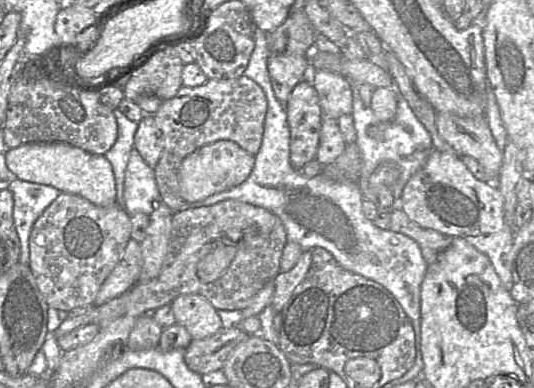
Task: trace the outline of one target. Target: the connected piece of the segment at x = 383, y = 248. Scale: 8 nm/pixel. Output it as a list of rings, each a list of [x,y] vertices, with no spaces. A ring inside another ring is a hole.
[[[255,28],[255,45],[244,75],[256,82],[264,91],[267,98],[267,113],[262,143],[255,156],[255,165],[251,174],[242,184],[216,193],[202,201],[185,203],[183,209],[210,206],[225,200],[238,200],[267,209],[281,219],[289,242],[299,244],[303,250],[312,250],[315,247],[324,248],[332,254],[338,264],[345,270],[364,276],[384,286],[397,299],[412,323],[416,347],[416,359],[412,366],[414,368],[418,363],[418,351],[420,351],[421,347],[421,284],[428,268],[421,248],[410,237],[390,230],[380,229],[373,224],[373,221],[366,218],[362,210],[363,194],[357,183],[334,181],[321,173],[312,178],[307,178],[292,167],[290,163],[290,129],[287,121],[287,112],[285,104],[276,98],[271,85],[267,68],[269,57],[267,33],[259,28]]]

